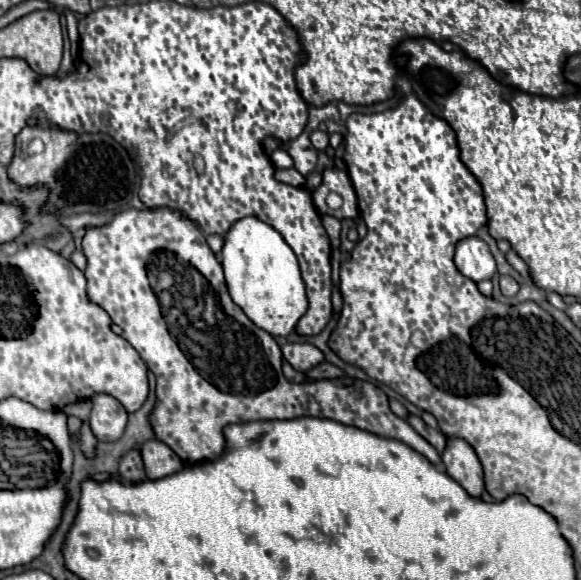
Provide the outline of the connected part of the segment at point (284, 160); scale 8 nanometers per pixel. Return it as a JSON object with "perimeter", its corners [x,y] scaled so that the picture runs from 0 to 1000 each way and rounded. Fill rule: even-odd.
{"perimeter":[[[489,255],[472,259],[472,266],[468,266],[465,272],[468,272],[468,279],[472,279],[472,286],[475,286],[475,290],[503,290],[503,286],[506,286],[503,269],[499,269]]]}

